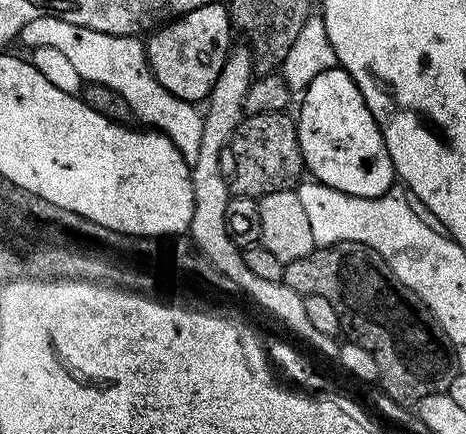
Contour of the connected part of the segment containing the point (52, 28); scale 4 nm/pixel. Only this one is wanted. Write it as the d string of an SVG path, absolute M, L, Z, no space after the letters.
M39 18L30 20L20 29L19 41L24 41L28 48L45 46L58 48L74 64L75 71L85 83L97 82L106 88L114 88L122 100L126 100L129 111L141 118L145 127L159 130L172 141L183 158L195 159L198 148L202 144L201 111L193 103L174 96L152 74L148 66L146 46L139 37L123 38L117 34L98 32L90 28L82 28L70 24L61 18Z

